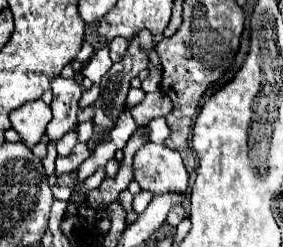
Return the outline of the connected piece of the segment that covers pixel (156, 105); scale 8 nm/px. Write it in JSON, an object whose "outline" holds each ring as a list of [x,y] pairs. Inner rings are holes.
{"outline":[[[161,90],[157,92],[151,92],[145,96],[143,102],[139,102],[135,106],[135,122],[137,126],[147,126],[147,122],[151,118],[159,118],[159,116],[167,116],[171,112],[171,104],[169,104],[169,98],[163,96]]]}

